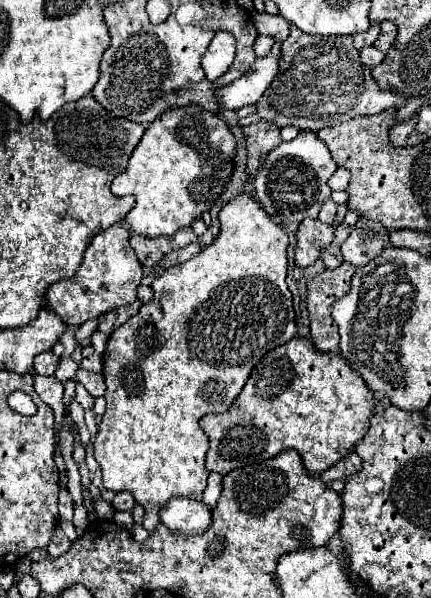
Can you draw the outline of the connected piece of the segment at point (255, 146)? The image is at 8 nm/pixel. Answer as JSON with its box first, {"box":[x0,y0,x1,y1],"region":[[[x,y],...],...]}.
{"box":[243,120,283,174],"region":[[[261,120],[257,124],[245,126],[243,134],[247,138],[247,150],[249,150],[247,170],[249,170],[249,174],[255,174],[261,166],[261,160],[283,142],[281,134],[279,134],[279,126],[275,126],[273,122]]]}

